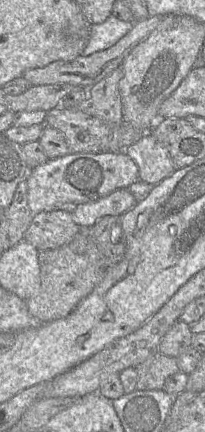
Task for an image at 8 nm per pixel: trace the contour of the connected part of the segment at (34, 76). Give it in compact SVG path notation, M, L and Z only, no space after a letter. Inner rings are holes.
M153 16L145 20L134 22L130 31L108 49L96 52L90 56L81 55L72 61L55 61L42 68L27 70L23 73L22 78L24 78L30 86L66 83L83 88L90 88L113 70L120 67L130 51L158 27L164 19L163 17L165 16Z

